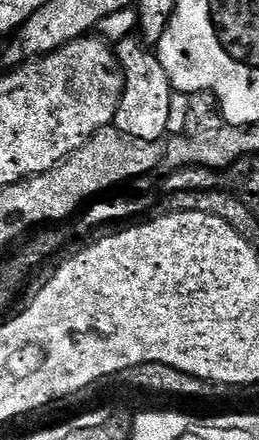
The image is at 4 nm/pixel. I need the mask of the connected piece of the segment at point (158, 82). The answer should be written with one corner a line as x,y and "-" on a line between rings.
130,36
115,43
115,53
121,72
125,75
125,87
113,125
119,132
127,132
127,136
135,136
135,140
160,142
168,135
167,118
170,115
174,89
171,76
165,71
164,61
158,55
156,58
148,49
152,50
137,36

